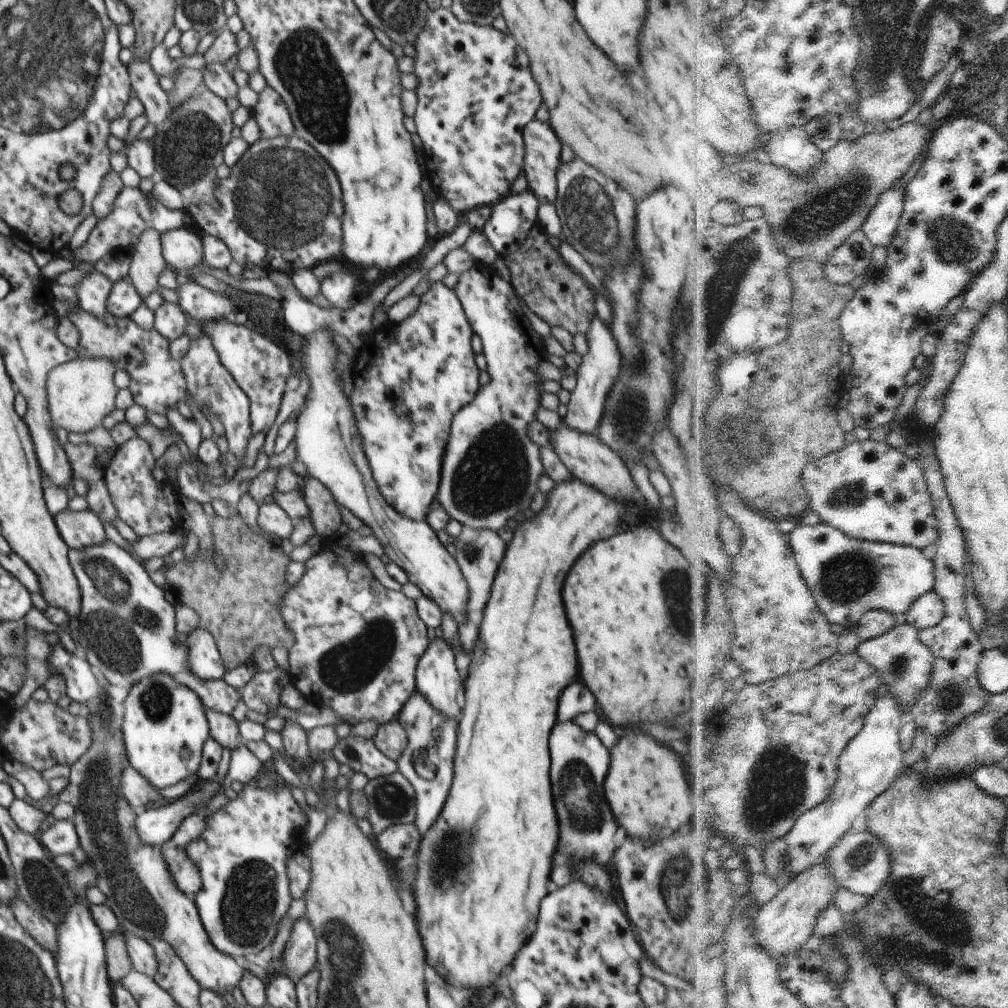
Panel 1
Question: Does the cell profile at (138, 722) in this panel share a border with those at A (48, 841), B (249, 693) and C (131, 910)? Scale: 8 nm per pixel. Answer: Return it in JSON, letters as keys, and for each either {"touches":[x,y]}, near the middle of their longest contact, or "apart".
{"A":"apart","B":"apart","C":{"touches":[125,747]}}

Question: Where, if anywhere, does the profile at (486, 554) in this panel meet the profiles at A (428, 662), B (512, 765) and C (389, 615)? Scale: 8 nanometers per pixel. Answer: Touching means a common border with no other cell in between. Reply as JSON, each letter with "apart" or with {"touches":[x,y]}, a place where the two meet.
{"A":"apart","B":{"touches":[495,576]},"C":"apart"}

